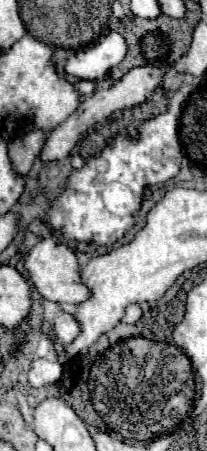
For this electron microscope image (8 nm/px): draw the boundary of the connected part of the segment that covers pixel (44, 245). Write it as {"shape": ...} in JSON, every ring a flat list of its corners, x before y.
{"shape":[[56,235,44,237,26,253,24,271,30,279,30,283,36,287,36,291,48,301,54,301,60,305,78,305,80,301,88,299,88,289,84,289,84,285,80,285,78,259,66,245,56,243]]}

